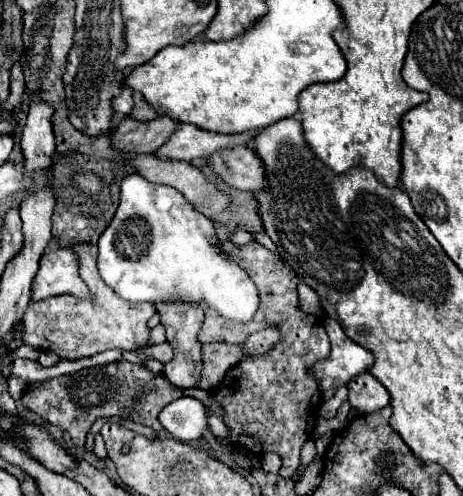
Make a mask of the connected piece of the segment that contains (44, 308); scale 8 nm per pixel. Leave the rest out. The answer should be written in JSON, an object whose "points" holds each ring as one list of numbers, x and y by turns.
{"points":[[80,243,72,247,78,253,80,277,92,291,92,299,76,299,72,295,60,295,52,299,42,299,38,303,28,305,28,313,24,313,24,331,22,339,28,345,36,345,42,349,54,351,60,359,76,361,84,357,92,357,96,353,108,349,134,351,142,349,150,341,148,319,156,311,152,303,132,305,120,299,100,277,98,273,98,247,90,243]]}

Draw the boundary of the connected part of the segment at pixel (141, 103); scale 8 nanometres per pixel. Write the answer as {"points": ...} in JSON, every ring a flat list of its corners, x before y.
{"points":[[134,93,134,111,130,113,130,117,136,117,138,121,152,121,152,117,158,117,156,109,144,99,142,93]]}

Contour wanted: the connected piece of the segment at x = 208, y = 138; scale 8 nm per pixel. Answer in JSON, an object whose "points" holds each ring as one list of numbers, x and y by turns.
{"points":[[180,123,180,129,168,139,160,149,160,157,172,157,180,161,192,159,208,159,212,153,220,149,230,149,238,145,250,145,250,141,260,133,260,129,238,133,238,135,224,135,200,129,190,123]]}

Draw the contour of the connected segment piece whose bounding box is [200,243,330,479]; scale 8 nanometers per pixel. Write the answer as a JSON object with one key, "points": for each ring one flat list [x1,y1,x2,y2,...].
{"points":[[250,243,230,257,234,261,240,261,240,265,248,269,248,275,260,291,260,309,256,311,256,317,244,325,224,321,222,317,216,317,216,313,206,313,200,341,242,343,248,339,248,335,268,325,280,327,282,337,270,353,244,357,236,367,228,371,228,395,218,397,218,401,222,401,226,409,226,421,230,429,230,437,222,439,222,443,230,447,242,445,254,455,264,455,268,451,278,453,282,457,280,475,288,479,300,467,300,449,312,435,318,417,320,389,310,369,314,363,328,357,330,341,322,327,322,321,314,315,310,315,308,319,308,315,300,309,296,293,296,273,288,265,284,265,272,251,268,251,260,243]]}

